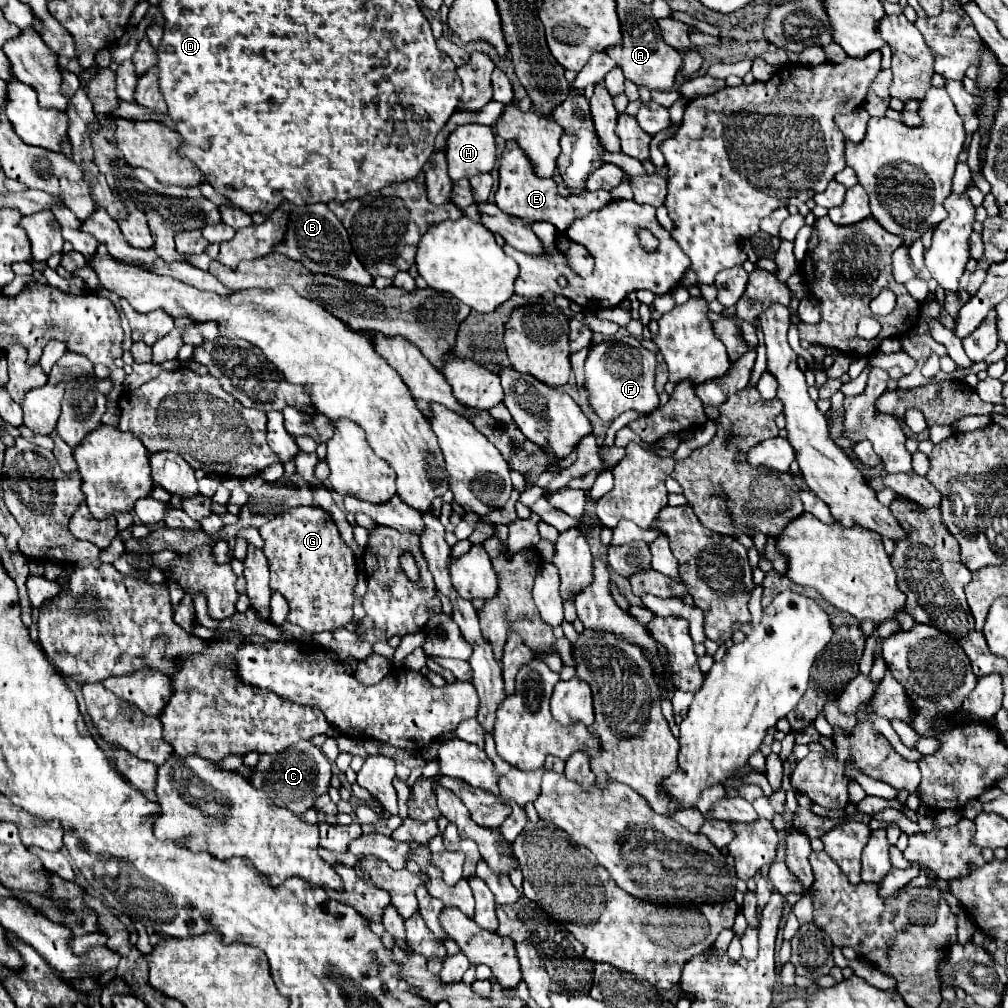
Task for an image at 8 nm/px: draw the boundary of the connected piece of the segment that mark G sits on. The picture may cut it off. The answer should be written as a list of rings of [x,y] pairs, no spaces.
[[[316,506],[288,510],[264,524],[260,536],[264,538],[264,554],[270,564],[270,588],[280,592],[290,606],[288,622],[308,632],[324,632],[342,628],[352,620],[352,588],[356,586],[354,554],[326,510]]]

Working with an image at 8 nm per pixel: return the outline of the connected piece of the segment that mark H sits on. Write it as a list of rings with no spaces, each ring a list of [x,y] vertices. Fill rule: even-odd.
[[[464,124],[448,136],[448,174],[452,180],[492,172],[498,158],[498,144],[492,126]]]

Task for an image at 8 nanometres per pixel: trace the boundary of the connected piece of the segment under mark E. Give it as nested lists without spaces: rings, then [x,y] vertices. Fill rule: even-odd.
[[[508,140],[506,148],[500,156],[500,186],[496,190],[496,204],[500,210],[506,214],[518,216],[526,222],[536,222],[536,220],[546,220],[552,222],[560,232],[568,230],[574,220],[588,216],[594,210],[600,210],[602,206],[612,202],[612,194],[606,190],[582,190],[574,196],[562,198],[558,194],[558,184],[552,178],[540,178],[534,170],[534,162],[526,158],[526,152],[518,146],[516,140]]]

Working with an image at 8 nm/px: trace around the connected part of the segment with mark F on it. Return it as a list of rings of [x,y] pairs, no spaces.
[[[632,336],[620,340],[608,340],[590,346],[586,360],[586,388],[590,396],[590,406],[602,420],[614,420],[626,410],[638,410],[650,414],[658,408],[658,392],[654,388],[656,380],[656,354],[640,344]]]

